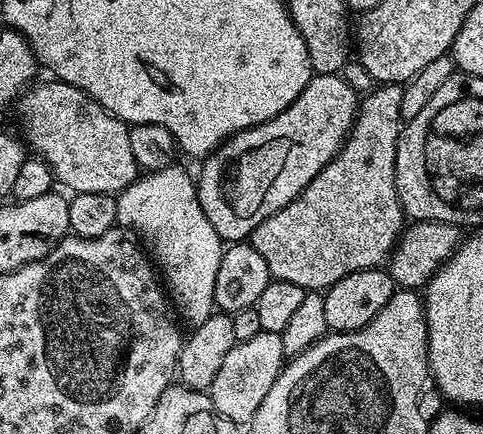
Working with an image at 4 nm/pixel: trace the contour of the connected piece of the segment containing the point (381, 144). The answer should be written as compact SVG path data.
M377 85L369 96L360 100L357 119L349 130L349 137L337 156L283 209L271 213L251 232L248 242L267 261L273 279L291 281L309 293L321 293L335 286L351 273L380 268L388 260L401 237L407 216L401 209L395 185L395 157L401 139L403 120L401 102L403 90L397 85Z

